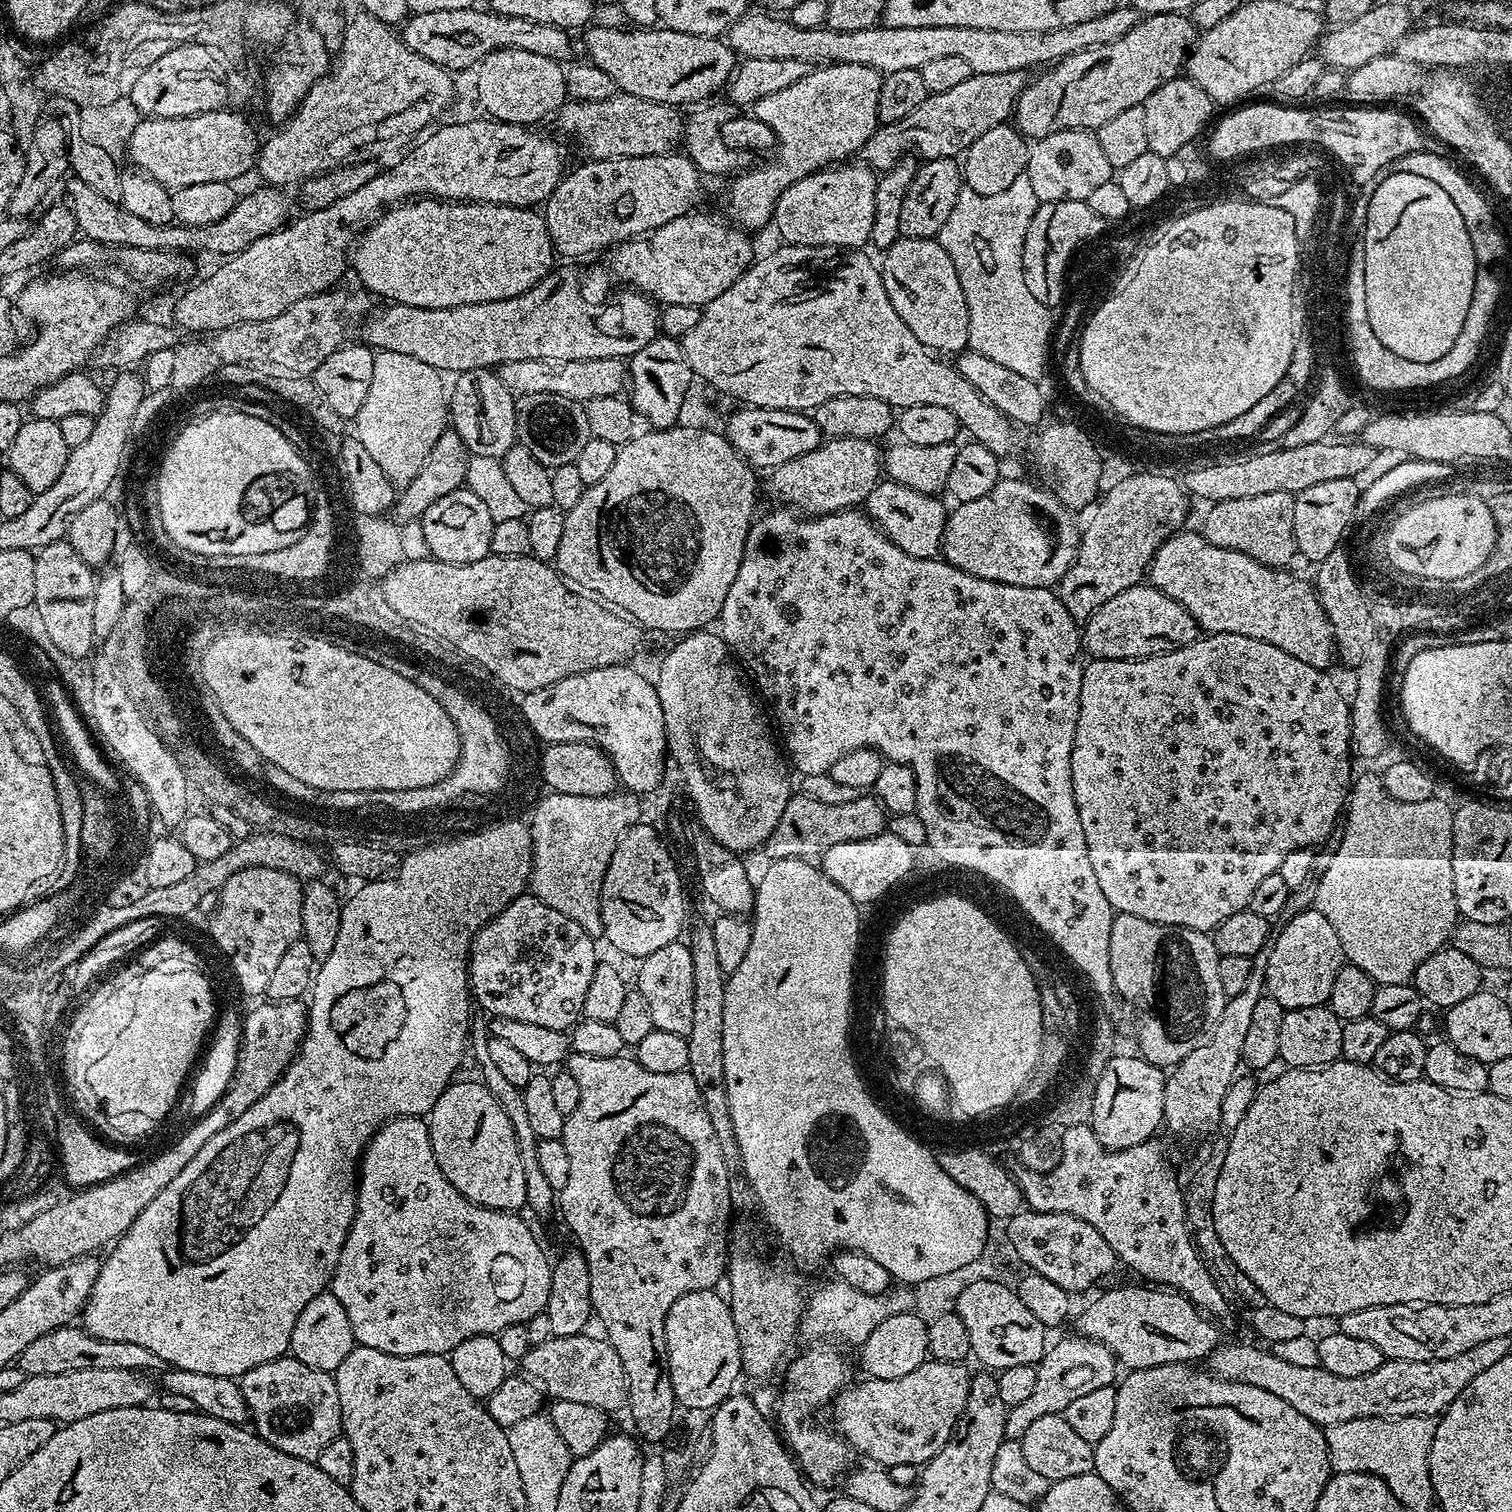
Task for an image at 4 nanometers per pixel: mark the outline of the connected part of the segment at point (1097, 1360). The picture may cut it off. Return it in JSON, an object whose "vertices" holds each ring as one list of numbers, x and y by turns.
{"vertices":[[1071,1335,1058,1341,1053,1348,1051,1345,1036,1365,1038,1386,1034,1386,1034,1394,1030,1394,1030,1398,1026,1398,1026,1402,1021,1402,1019,1406,1009,1408,1004,1431,1009,1441,1019,1442,1026,1430,1038,1422,1038,1418,1059,1416,1064,1413,1066,1406,1070,1406,1070,1402,1099,1388,1109,1387,1117,1379,1118,1361,1110,1349,1097,1340,1089,1340,1087,1336]]}

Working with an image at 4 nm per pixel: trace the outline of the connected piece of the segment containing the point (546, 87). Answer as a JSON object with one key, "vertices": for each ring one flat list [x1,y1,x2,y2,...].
{"vertices":[[500,48,486,54,475,69,476,96,493,120,535,125,535,120,557,111,565,103,564,69,557,61,526,50]]}

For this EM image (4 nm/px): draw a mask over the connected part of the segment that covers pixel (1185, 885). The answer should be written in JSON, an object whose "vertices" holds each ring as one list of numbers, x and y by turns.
{"vertices":[[1229,632,1208,634,1187,648,1163,652,1161,656,1146,656,1143,660,1089,659,1087,663,1083,665,1070,774,1078,818,1082,824,1086,850,1090,854,1090,867,1113,913,1125,912,1150,922,1211,933,1212,929,1226,922,1230,914,1247,909,1250,894,1254,894,1262,878,1270,878,1270,874,1280,871,1282,858,1286,858,1286,854,1299,848,1316,846,1319,840,1327,838,1335,822,1337,825,1353,775,1349,751,1351,714,1345,693,1343,696,1336,689,1327,671,1286,654,1286,650,1278,646,1270,646,1270,642]]}

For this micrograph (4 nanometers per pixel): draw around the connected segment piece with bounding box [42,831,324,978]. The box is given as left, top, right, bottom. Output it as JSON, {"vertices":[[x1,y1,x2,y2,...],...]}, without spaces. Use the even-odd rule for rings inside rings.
{"vertices":[[253,831,250,835,252,836,246,837,245,840,238,841,237,839,220,858,214,858,208,863,201,863,195,869,194,874,182,882,174,882,174,886,162,886,164,892,157,892,155,888,147,889,142,898,132,902,130,906,111,907,105,902,101,903,100,909,85,924,78,925,73,930,72,936,66,937,62,942,60,940,55,945,51,951,51,956,42,965,43,969,50,977,56,978,60,971,63,973,65,970,71,969,72,965,81,960,106,934,110,934,135,920,145,920,148,916,191,917,193,914,188,911,188,908,191,908,194,913,196,912,192,904,199,909,200,900,204,895,219,889,229,876,243,868,270,867,280,872,287,872,304,882,316,882,323,877,320,875,324,872,324,860,316,853,319,851,313,845,295,841,294,838,282,837,279,834]]}

